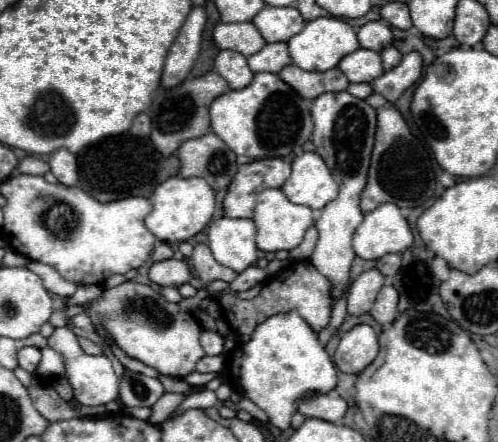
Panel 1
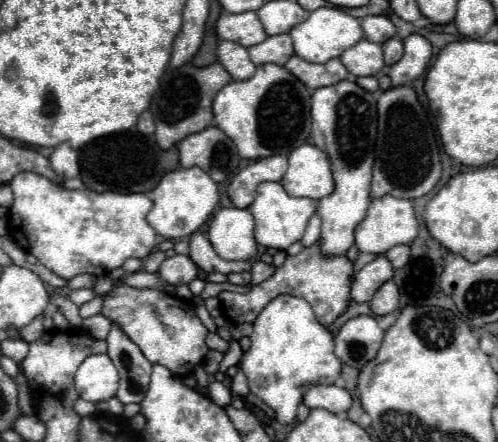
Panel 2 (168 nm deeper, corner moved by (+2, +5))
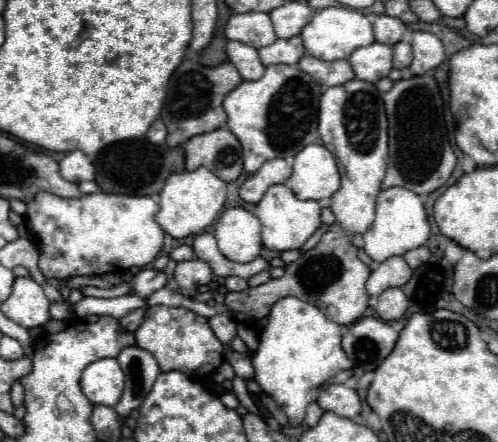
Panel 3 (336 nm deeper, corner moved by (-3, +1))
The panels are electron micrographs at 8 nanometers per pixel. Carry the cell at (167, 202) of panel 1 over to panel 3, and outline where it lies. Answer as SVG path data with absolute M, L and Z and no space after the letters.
M198 168L194 172L176 172L170 174L162 192L160 192L160 212L156 222L172 238L188 238L200 234L208 228L220 214L226 200L226 182L218 180L208 168Z

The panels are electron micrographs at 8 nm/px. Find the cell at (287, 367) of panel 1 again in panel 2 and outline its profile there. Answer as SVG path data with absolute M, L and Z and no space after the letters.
M281 294L253 322L251 348L243 354L241 368L247 374L251 392L275 410L281 424L291 424L307 388L321 380L335 382L341 374L341 360L333 354L333 334L319 324L311 304L303 298Z

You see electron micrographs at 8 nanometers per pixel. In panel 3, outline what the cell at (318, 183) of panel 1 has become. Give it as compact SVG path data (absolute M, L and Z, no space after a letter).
M322 144L302 148L294 158L294 172L286 182L300 200L330 198L340 188L334 156Z

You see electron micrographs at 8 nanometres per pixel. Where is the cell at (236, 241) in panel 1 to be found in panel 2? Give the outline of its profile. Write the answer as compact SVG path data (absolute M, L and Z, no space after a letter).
M249 207L221 208L209 222L209 240L225 260L251 260L257 252L255 218Z

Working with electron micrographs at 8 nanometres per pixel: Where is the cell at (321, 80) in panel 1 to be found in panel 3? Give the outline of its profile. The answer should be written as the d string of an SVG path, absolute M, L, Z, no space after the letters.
M304 56L298 62L298 66L306 74L310 74L320 86L338 86L338 84L346 84L348 80L354 78L354 70L350 68L348 60L324 62L314 56Z

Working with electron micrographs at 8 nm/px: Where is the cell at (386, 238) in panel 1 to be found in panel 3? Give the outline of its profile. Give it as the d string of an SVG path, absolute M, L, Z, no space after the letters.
M388 188L382 190L376 198L376 220L364 232L364 252L374 262L384 262L392 256L400 256L402 252L420 248L426 244L430 236L430 226L426 222L426 210L418 194L406 188Z

